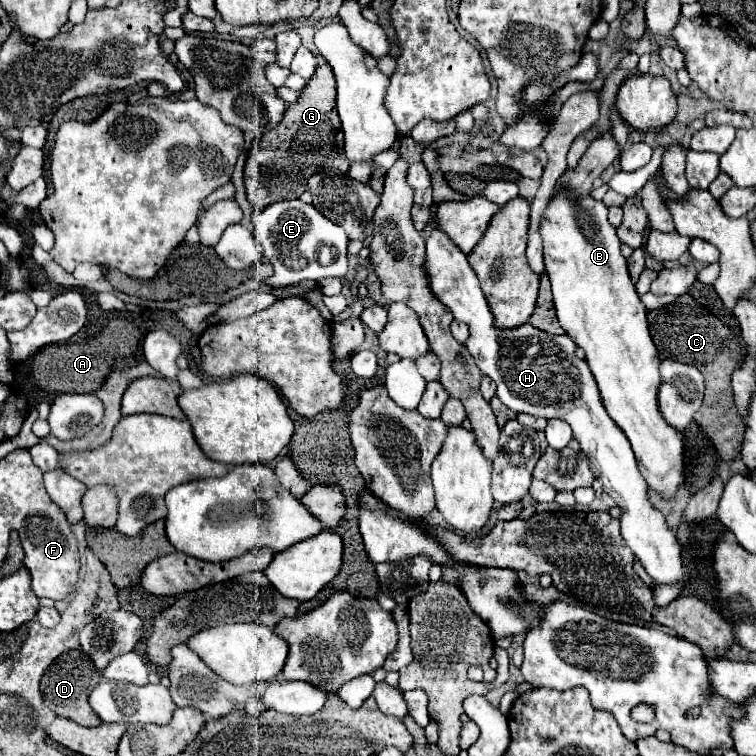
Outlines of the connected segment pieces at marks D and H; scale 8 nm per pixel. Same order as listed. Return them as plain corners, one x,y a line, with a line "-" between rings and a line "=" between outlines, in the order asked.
80,649
80,651
68,651
64,653
64,657
60,657
60,663
52,663
46,673
40,679
40,693
44,697
44,703
58,715
58,717
66,717
72,719
84,727
98,727
102,721
100,717
92,711
92,707
88,705
88,695
90,691
98,685
100,681
100,673
96,669
96,665
92,663
92,659
=
434,227
426,241
426,257
426,273
434,295
454,313
456,321
470,327
466,349
476,359
482,375
488,375
498,385
496,395
500,401
516,413
530,413
544,419
556,417
572,427
574,439
588,457
590,471
620,509
620,533
626,545
658,585
680,585
684,579
684,565
676,533
666,525
664,515
648,501
648,485
640,477
630,441
602,405
596,379
588,363
574,355
576,345
572,339
568,335
544,333
530,323
514,329
498,329
466,255
454,247
438,227

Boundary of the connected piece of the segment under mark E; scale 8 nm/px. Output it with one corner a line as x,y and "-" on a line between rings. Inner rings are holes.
300,199
278,201
254,213
254,237
264,251
264,257
274,265
270,287
288,287
306,279
322,281
326,277
346,277
348,237
342,227
326,219
314,205
-
326,247
326,263
320,263
320,251

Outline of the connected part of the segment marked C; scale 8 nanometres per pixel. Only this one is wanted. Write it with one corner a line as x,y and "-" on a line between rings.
688,293
680,295
670,305
648,311
648,325
654,345
658,347
662,357
688,363
704,375
706,395
702,407
696,413
696,423
710,437
718,455
724,461
734,459
740,453
740,437
744,433
744,421
738,417
738,411
734,409
734,393
730,387
730,377
732,371
746,359
746,347
742,337
734,333
730,327
726,327
716,315
704,309

